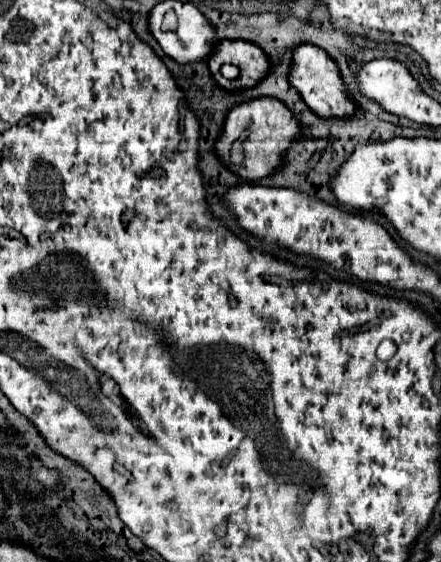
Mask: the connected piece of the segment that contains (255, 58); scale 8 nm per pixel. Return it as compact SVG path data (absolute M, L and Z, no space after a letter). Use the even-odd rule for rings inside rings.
M221 41L219 51L209 59L209 69L213 79L227 91L237 91L237 89L251 89L255 87L263 77L267 77L271 63L265 51L261 51L255 43L247 41ZM229 63L241 69L239 79L225 79L221 75L221 67Z

